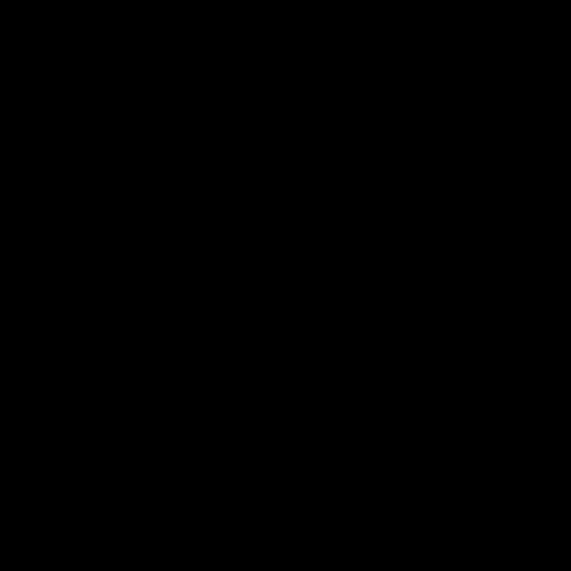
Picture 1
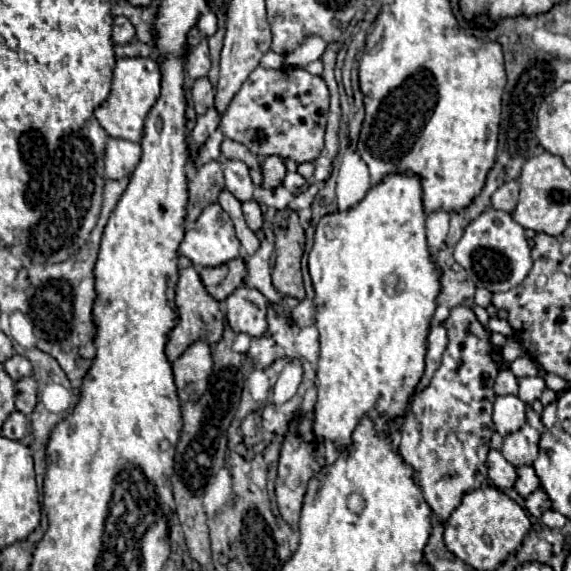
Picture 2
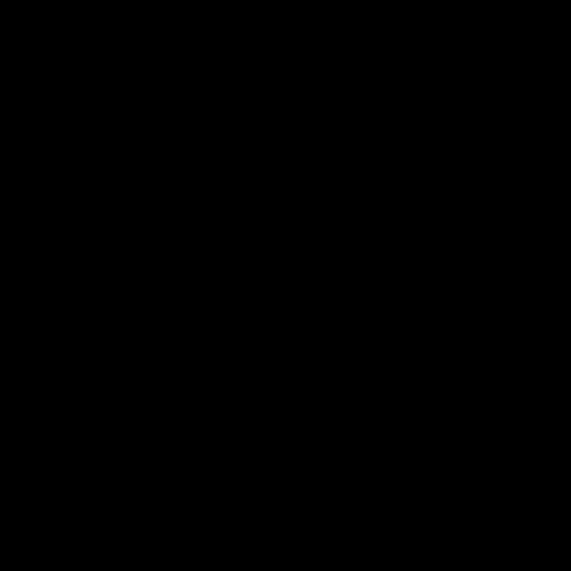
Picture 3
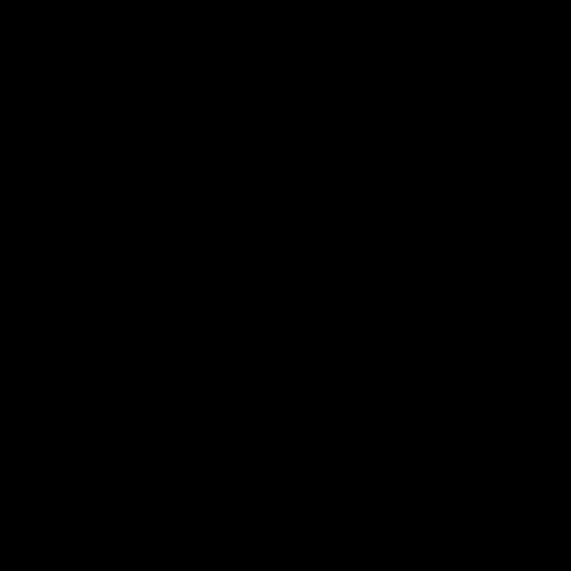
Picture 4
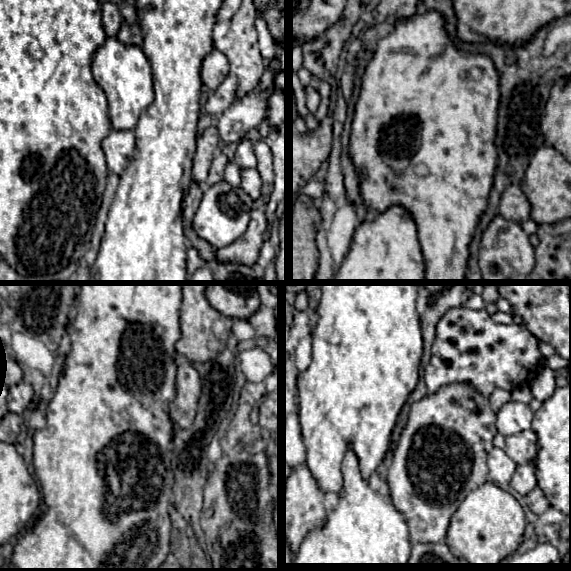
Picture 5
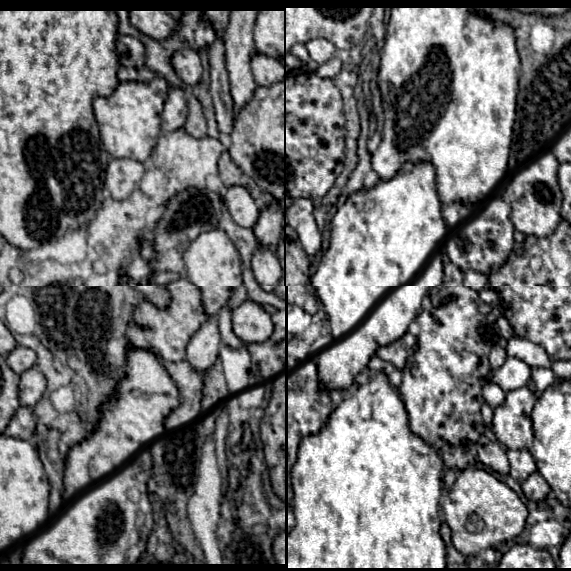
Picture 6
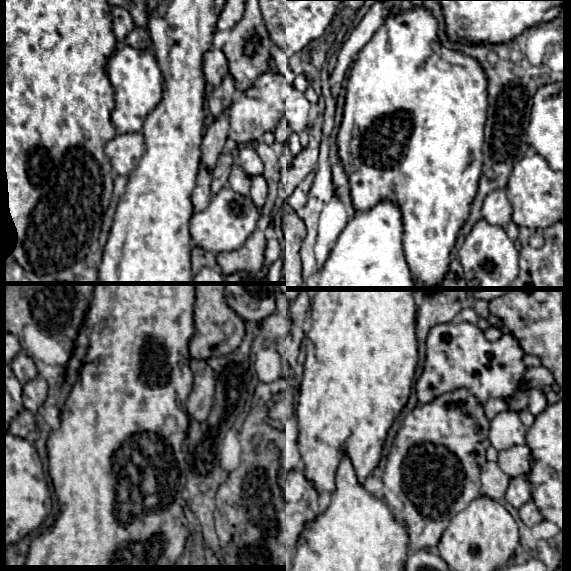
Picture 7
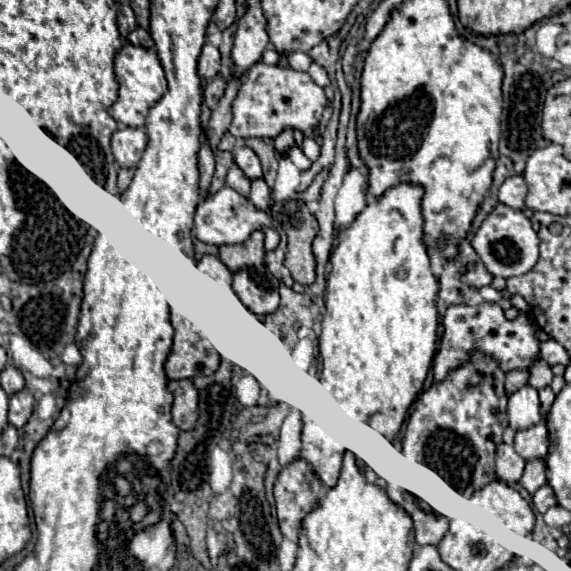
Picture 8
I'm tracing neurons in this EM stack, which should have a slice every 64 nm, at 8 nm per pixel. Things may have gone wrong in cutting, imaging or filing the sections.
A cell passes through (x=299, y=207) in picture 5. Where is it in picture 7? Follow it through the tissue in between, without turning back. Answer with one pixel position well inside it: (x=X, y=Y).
(x=287, y=230)

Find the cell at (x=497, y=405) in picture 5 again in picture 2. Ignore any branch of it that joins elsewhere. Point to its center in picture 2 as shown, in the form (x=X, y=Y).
(x=507, y=384)

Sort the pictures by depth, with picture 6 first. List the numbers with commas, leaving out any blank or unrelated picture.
6, 2, 8, 7, 5

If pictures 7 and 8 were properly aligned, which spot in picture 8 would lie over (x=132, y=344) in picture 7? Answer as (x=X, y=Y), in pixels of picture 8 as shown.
(x=117, y=362)

